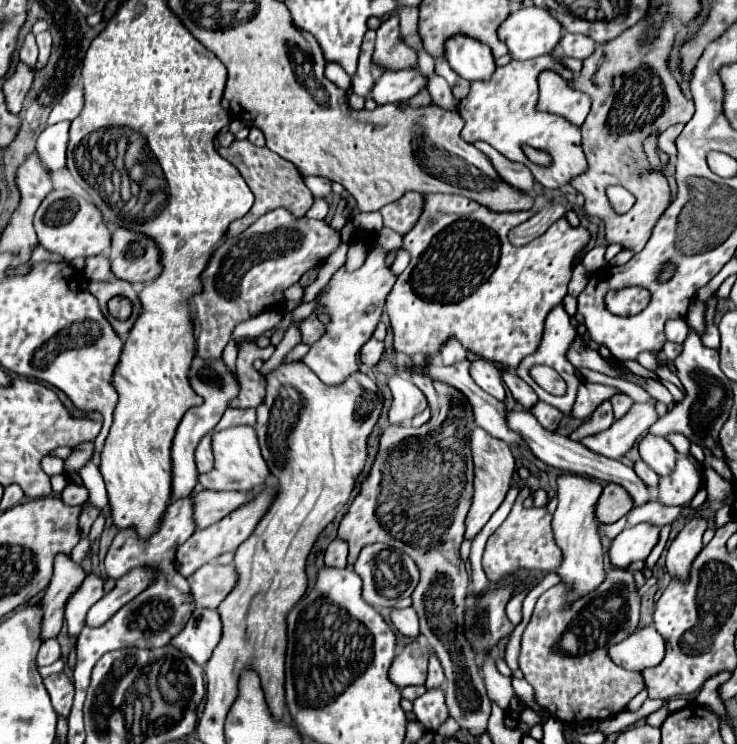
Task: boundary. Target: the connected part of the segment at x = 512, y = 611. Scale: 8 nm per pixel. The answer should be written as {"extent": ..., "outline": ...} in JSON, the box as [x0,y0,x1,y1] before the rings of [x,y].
{"extent":[507,591,527,625],"outline":[[[521,591],[515,597],[511,597],[511,601],[507,603],[507,617],[509,617],[509,621],[513,625],[519,625],[521,623],[521,617],[523,617],[521,615],[521,603],[523,603],[525,595],[527,595],[527,591]]]}

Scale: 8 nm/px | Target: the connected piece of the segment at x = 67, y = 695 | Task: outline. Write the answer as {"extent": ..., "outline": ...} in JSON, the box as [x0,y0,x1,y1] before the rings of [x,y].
{"extent":[43,673,74,715],"outline":[[[54,673],[43,679],[43,683],[51,697],[53,709],[59,715],[69,713],[71,705],[73,705],[74,686],[72,681],[65,673]]]}

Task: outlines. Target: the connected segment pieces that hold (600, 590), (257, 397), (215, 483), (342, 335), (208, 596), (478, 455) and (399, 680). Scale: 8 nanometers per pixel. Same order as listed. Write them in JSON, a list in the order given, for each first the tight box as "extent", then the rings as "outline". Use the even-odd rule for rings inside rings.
[{"extent":[519,569,645,725],"outline":[[[627,569],[607,571],[603,583],[591,593],[569,601],[569,589],[563,583],[547,589],[535,605],[529,625],[521,637],[519,669],[535,691],[535,703],[551,717],[571,725],[585,721],[603,721],[619,711],[645,687],[643,675],[625,671],[609,659],[609,647],[627,639],[639,627],[641,595],[633,573]],[[573,633],[577,651],[565,651],[561,637]]]},{"extent":[229,343,271,409],"outline":[[[241,343],[239,347],[239,357],[237,357],[237,375],[239,375],[239,383],[241,383],[241,391],[239,395],[229,403],[229,407],[233,409],[257,409],[263,399],[265,399],[265,387],[267,381],[265,377],[253,367],[253,361],[257,357],[261,359],[269,359],[271,355],[271,347],[267,349],[259,349],[255,343]]]},{"extent":[199,427,269,493],"outline":[[[231,427],[225,431],[213,433],[213,455],[215,455],[213,469],[209,473],[199,475],[199,483],[203,489],[251,493],[259,489],[269,475],[269,467],[261,455],[257,433],[253,427]]]},{"extent":[303,247,395,385],"outline":[[[369,247],[367,259],[363,267],[355,273],[347,273],[345,269],[337,271],[329,281],[319,305],[325,307],[325,313],[331,317],[327,325],[327,335],[311,345],[309,353],[303,357],[303,363],[327,385],[339,385],[347,375],[357,371],[357,351],[363,343],[367,343],[381,319],[385,297],[393,287],[395,275],[385,267],[385,251],[377,247]]]},{"extent":[191,565,235,609],"outline":[[[203,565],[191,575],[191,593],[199,607],[217,609],[235,587],[235,569],[231,565]]]},{"extent":[465,429,515,541],"outline":[[[475,429],[471,437],[471,451],[473,451],[473,463],[475,463],[475,495],[473,503],[465,521],[465,539],[473,541],[473,537],[483,529],[483,525],[489,521],[489,517],[497,511],[501,501],[505,499],[511,477],[515,471],[515,457],[511,453],[511,447],[505,441],[499,441],[485,433],[483,429]]]},{"extent":[389,641,429,687],"outline":[[[413,641],[409,643],[403,653],[399,653],[389,669],[389,677],[397,683],[397,687],[407,685],[423,685],[427,677],[427,665],[429,665],[429,647],[425,641]]]}]

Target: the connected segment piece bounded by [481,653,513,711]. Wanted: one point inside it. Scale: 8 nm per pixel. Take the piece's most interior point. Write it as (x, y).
(499, 689)

